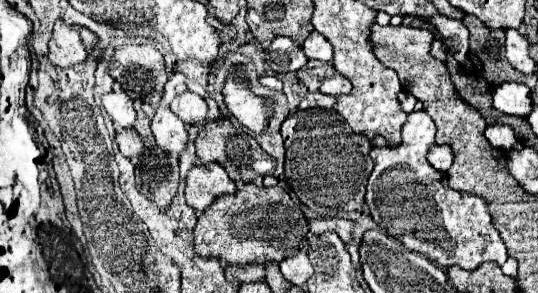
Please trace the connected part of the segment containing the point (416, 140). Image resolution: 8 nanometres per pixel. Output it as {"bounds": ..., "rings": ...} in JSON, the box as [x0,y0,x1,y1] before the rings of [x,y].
{"bounds":[366,111,508,271],"rings":[[[414,111],[408,115],[408,121],[402,127],[402,145],[398,149],[372,147],[370,157],[374,161],[374,171],[372,171],[368,185],[366,185],[366,205],[370,209],[372,219],[390,237],[402,241],[402,245],[408,247],[410,251],[422,253],[438,267],[458,265],[466,271],[472,271],[484,261],[494,261],[498,265],[504,265],[504,261],[508,259],[506,245],[490,221],[490,211],[488,211],[486,201],[480,195],[454,191],[448,185],[446,173],[436,171],[428,163],[426,155],[428,155],[430,147],[434,145],[434,135],[436,135],[436,125],[430,119],[430,115],[426,111]]]}

